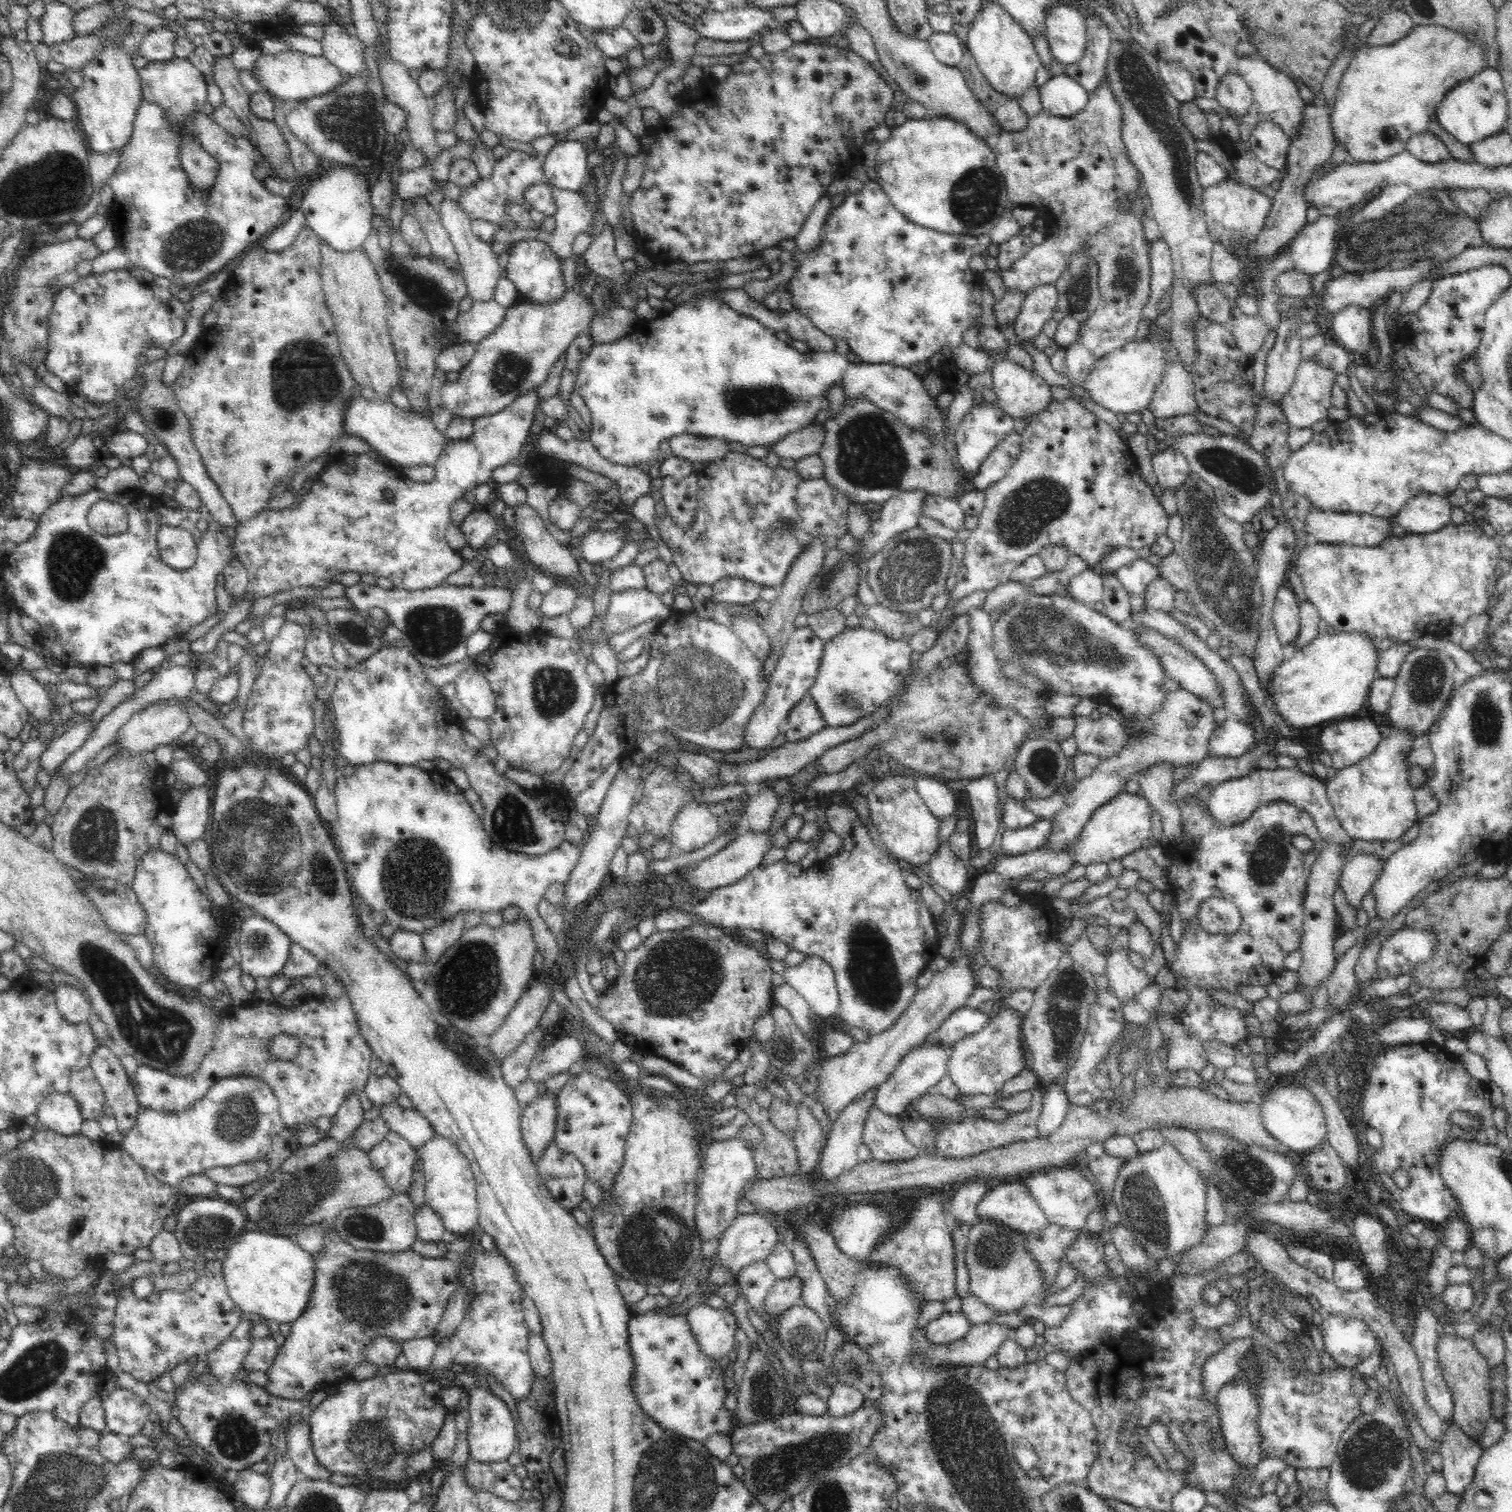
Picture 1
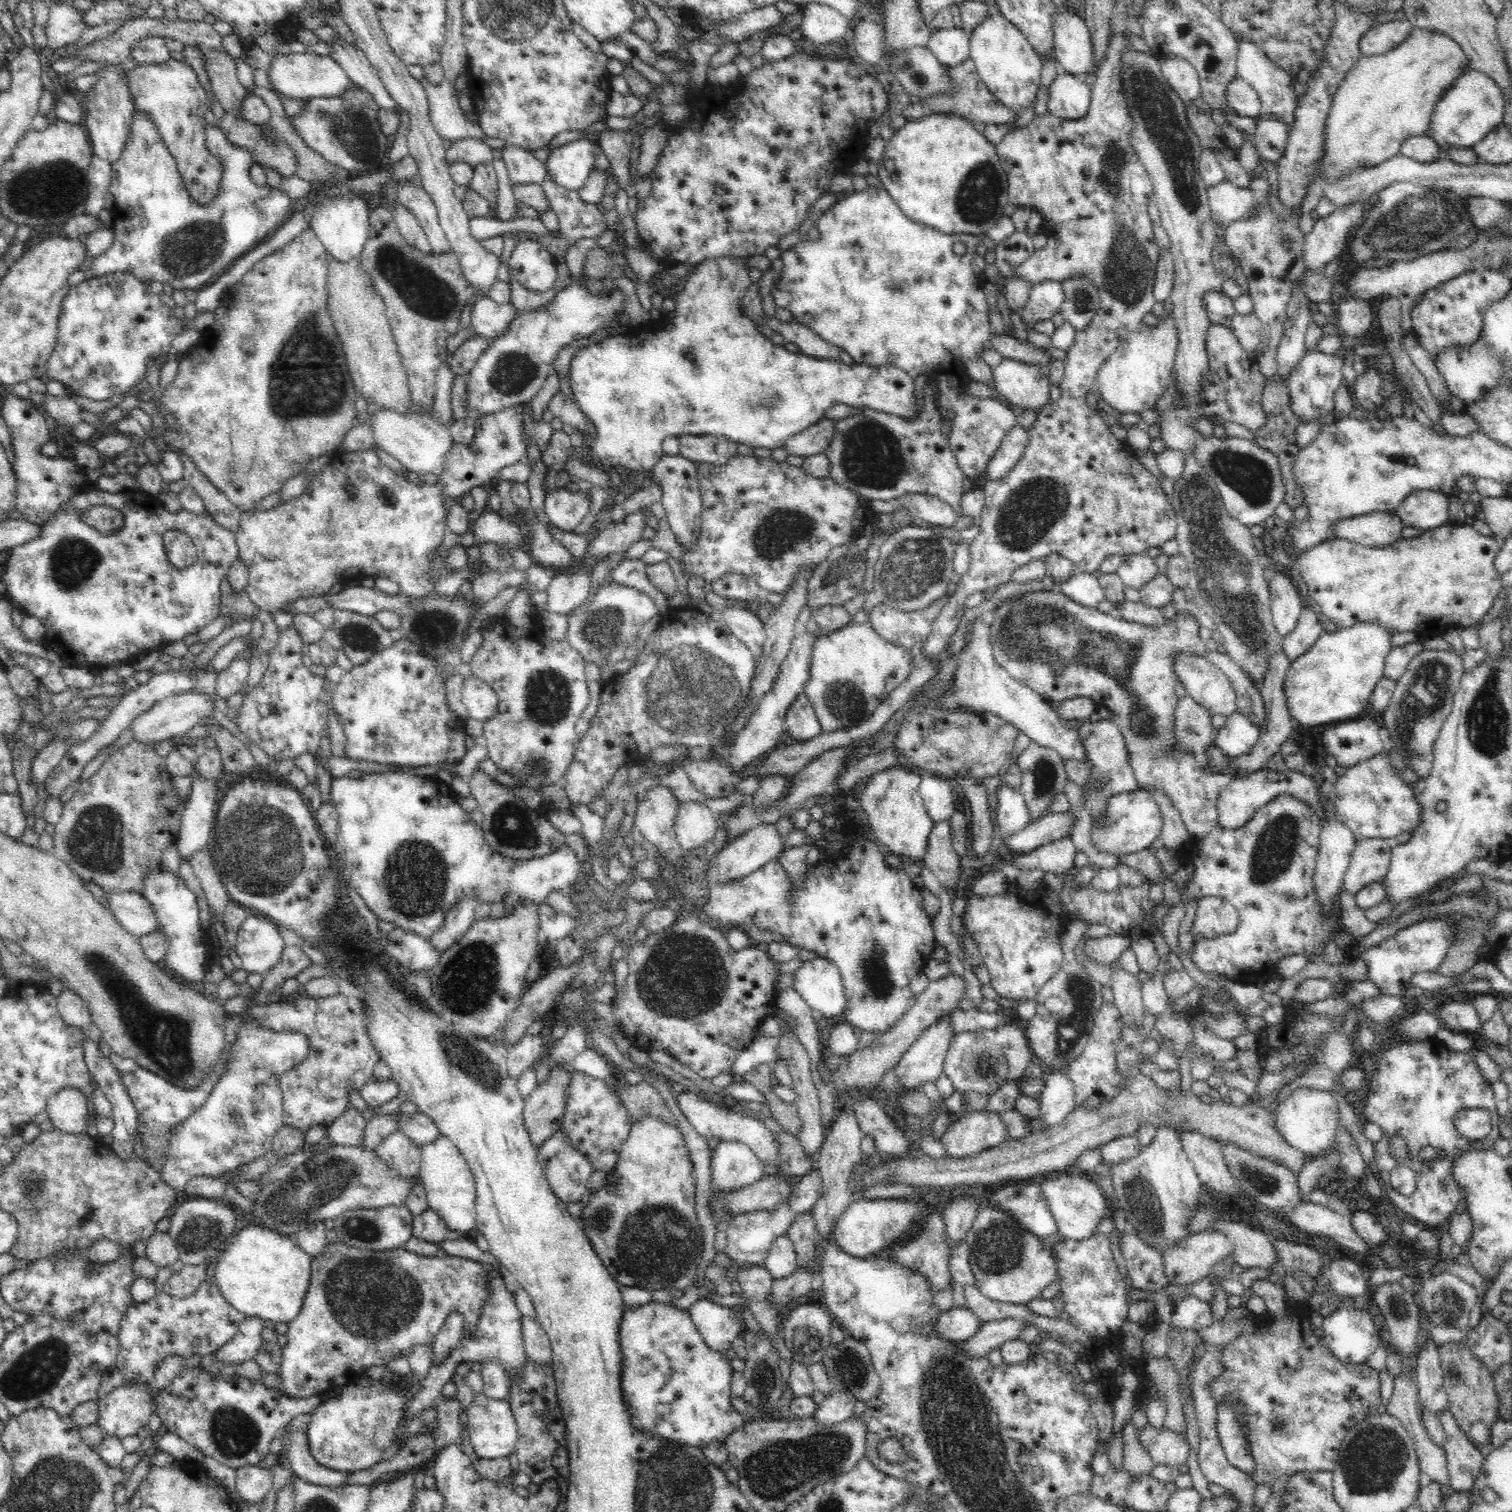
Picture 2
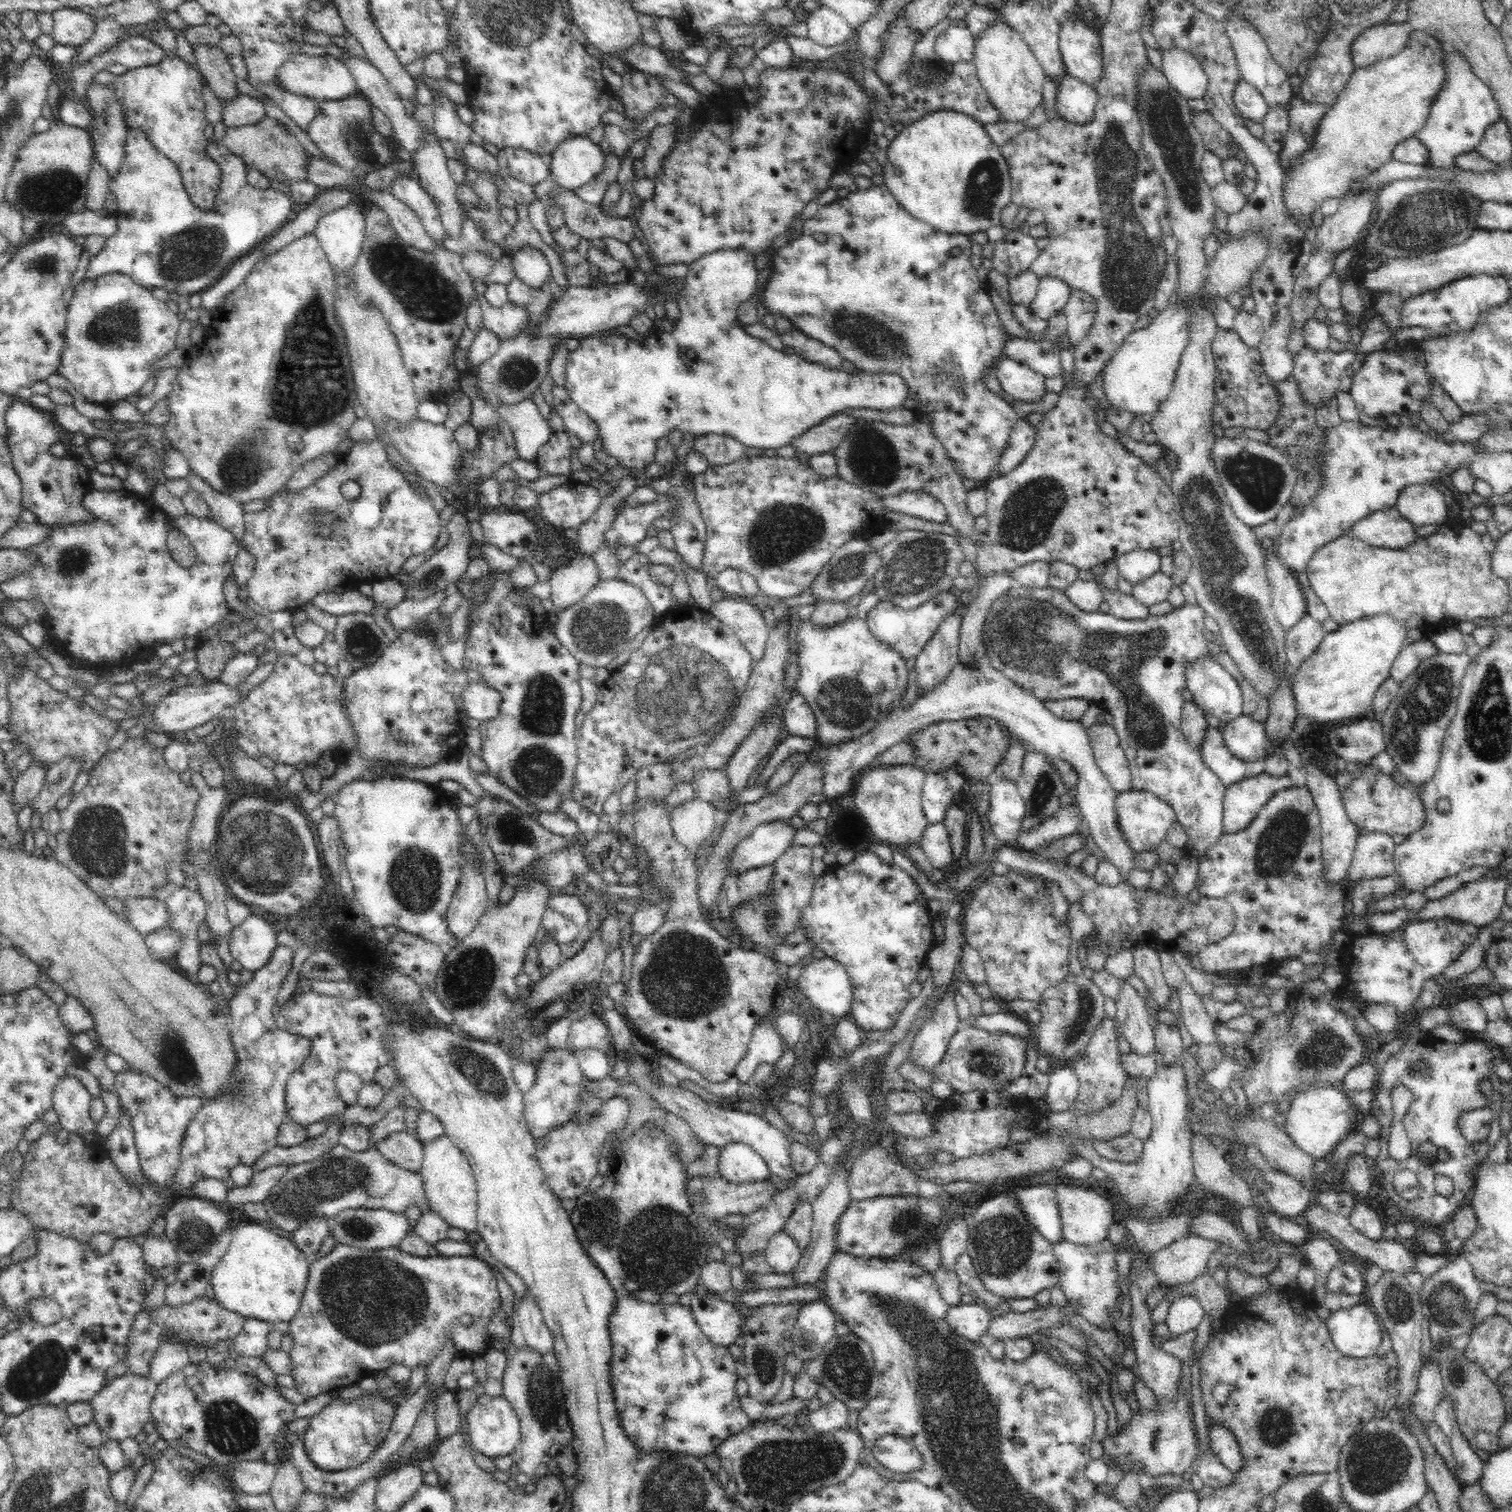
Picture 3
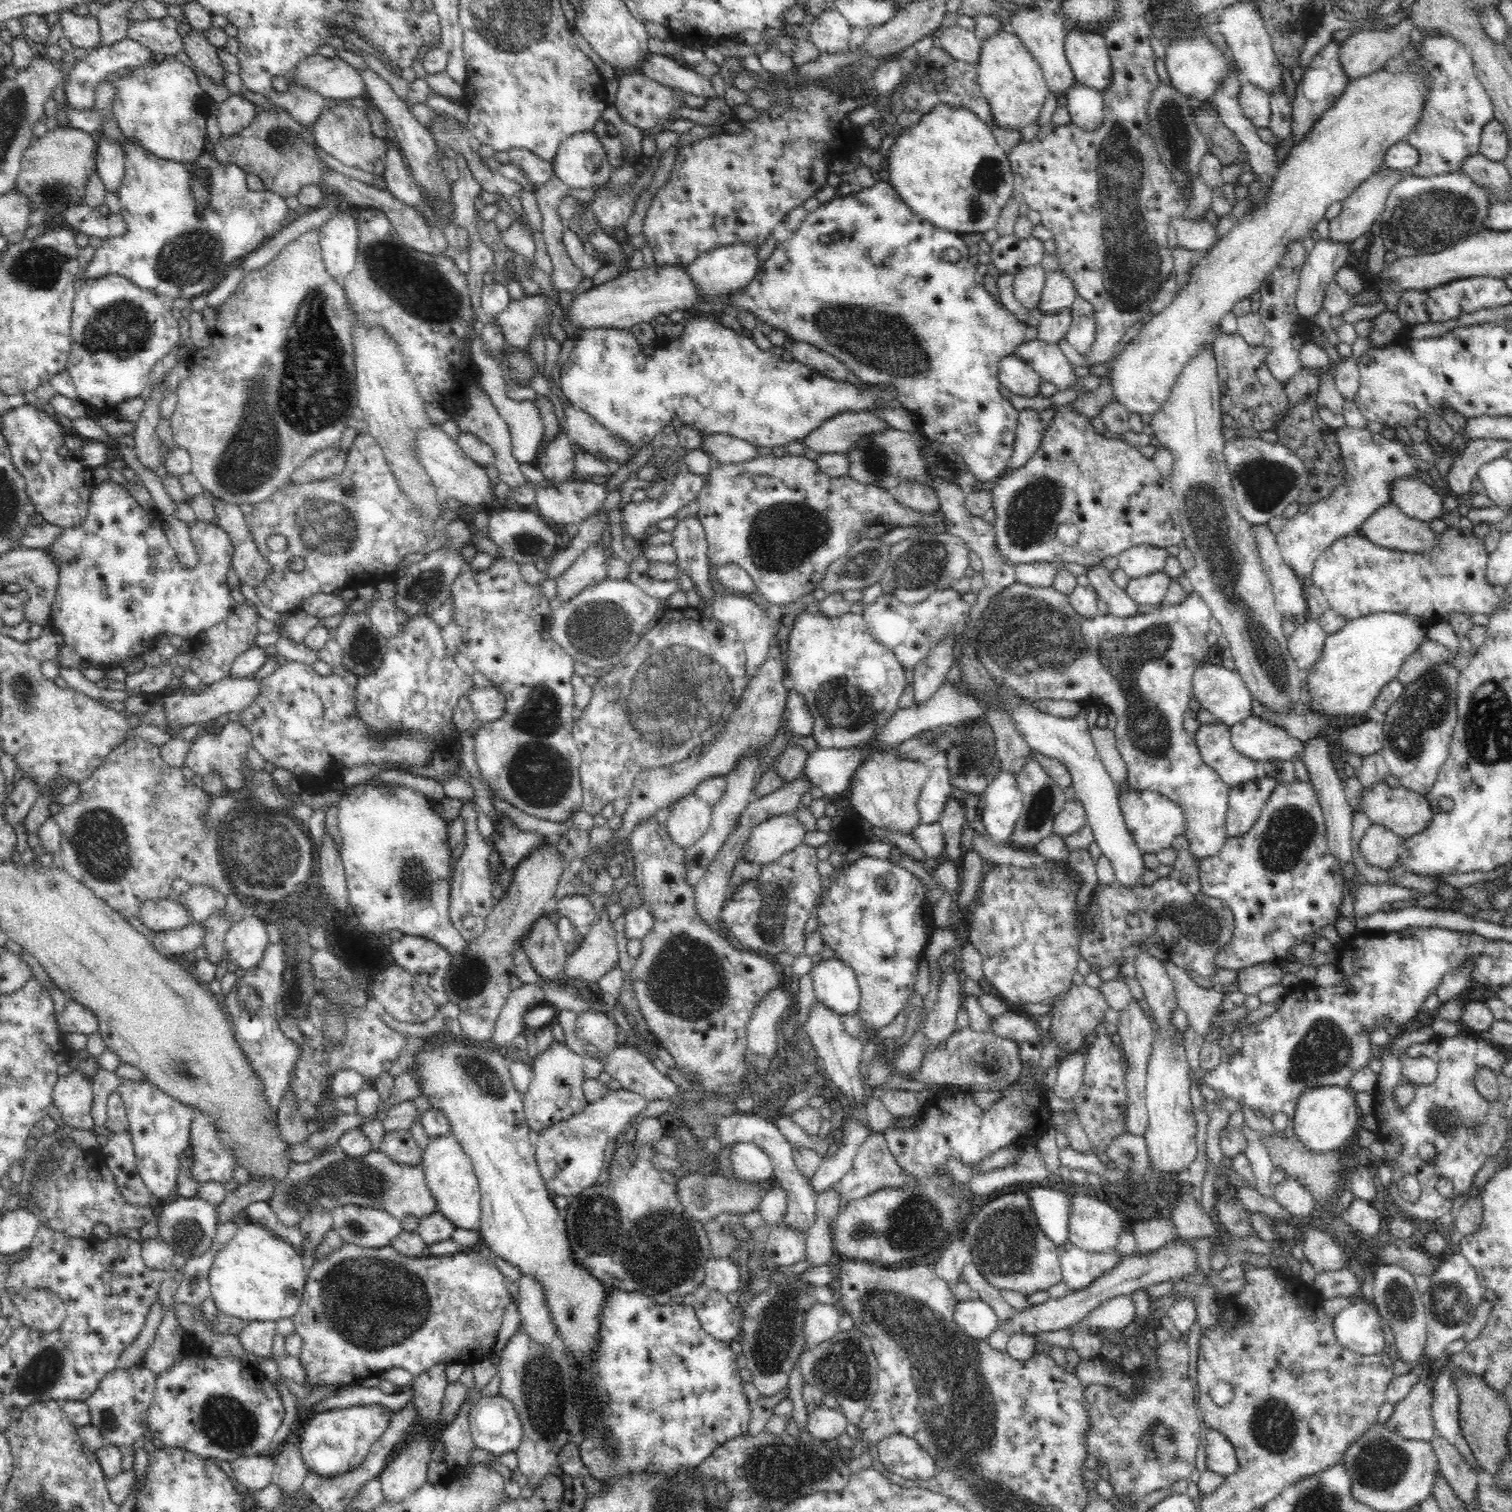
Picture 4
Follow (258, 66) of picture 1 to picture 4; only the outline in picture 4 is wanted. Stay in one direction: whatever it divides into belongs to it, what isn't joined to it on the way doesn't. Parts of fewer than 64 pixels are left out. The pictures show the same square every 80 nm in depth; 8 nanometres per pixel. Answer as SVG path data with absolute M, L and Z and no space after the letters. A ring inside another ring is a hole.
M318 53L307 56L295 66L295 80L324 97L338 102L365 98L366 87L359 69L339 56L326 58Z

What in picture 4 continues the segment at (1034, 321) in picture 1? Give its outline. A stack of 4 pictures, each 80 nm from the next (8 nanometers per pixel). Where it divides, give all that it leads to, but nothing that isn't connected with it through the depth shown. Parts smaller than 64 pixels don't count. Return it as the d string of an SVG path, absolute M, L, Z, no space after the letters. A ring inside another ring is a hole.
M1050 270L1042 292L1039 312L1044 315L1070 310L1072 303L1079 296L1072 279L1063 270Z

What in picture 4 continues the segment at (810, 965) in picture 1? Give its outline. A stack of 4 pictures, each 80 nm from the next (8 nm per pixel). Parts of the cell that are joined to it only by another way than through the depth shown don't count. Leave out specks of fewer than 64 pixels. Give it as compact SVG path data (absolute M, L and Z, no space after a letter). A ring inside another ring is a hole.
M830 958L814 965L811 972L813 998L838 1014L850 1015L858 1011L862 991L852 967L837 958Z

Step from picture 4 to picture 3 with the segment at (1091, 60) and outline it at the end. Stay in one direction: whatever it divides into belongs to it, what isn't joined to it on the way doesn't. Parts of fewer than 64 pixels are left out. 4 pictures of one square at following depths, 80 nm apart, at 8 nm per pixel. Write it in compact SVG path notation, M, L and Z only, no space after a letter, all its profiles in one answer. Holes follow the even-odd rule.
M1074 16L1066 18L1065 21L1062 21L1062 28L1060 28L1060 51L1067 74L1095 88L1095 84L1103 77L1103 54L1101 38L1093 28Z

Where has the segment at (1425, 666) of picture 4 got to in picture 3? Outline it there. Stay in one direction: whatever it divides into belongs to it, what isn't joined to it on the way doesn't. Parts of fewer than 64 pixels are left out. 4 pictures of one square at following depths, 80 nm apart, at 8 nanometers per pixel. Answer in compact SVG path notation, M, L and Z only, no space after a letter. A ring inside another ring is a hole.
M1429 638L1408 643L1392 663L1391 677L1401 683L1419 668L1424 659L1435 657L1438 653L1440 653L1439 647Z

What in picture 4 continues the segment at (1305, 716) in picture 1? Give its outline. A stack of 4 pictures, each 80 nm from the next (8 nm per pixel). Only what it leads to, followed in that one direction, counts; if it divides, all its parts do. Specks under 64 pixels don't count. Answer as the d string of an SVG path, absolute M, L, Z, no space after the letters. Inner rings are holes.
M1380 612L1368 616L1361 616L1348 622L1334 634L1325 638L1320 660L1314 664L1311 671L1305 672L1305 688L1309 690L1307 696L1311 704L1320 714L1337 714L1338 716L1361 715L1373 706L1379 692L1387 682L1397 678L1399 668L1404 661L1419 649L1425 641L1428 627L1415 616L1398 614L1397 612Z

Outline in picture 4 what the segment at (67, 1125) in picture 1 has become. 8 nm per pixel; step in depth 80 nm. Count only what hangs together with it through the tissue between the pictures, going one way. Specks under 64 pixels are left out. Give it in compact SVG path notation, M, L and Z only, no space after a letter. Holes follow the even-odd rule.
M78 1070L59 1076L53 1087L53 1102L72 1128L88 1131L94 1128L92 1101L93 1080Z

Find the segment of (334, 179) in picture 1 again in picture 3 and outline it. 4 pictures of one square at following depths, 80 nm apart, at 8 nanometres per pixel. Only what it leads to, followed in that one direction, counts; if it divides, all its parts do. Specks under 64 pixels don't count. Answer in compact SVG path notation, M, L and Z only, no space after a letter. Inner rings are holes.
M356 203L329 210L317 224L317 240L335 273L350 270L364 241L364 214Z

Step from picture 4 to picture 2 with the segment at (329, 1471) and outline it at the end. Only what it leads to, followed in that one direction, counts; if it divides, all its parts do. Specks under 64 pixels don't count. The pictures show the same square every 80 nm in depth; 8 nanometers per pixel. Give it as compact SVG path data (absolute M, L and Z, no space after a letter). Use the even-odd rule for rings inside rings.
M374 1380L371 1388L349 1384L340 1387L340 1395L336 1398L320 1403L316 1411L311 1413L306 1442L318 1464L334 1471L354 1473L365 1470L397 1454L413 1435L437 1426L437 1411L435 1407L430 1407L420 1412L420 1416L412 1420L407 1428L403 1424L403 1417L409 1402L408 1396L390 1392L388 1387L382 1380ZM399 1437L402 1437L400 1444Z

